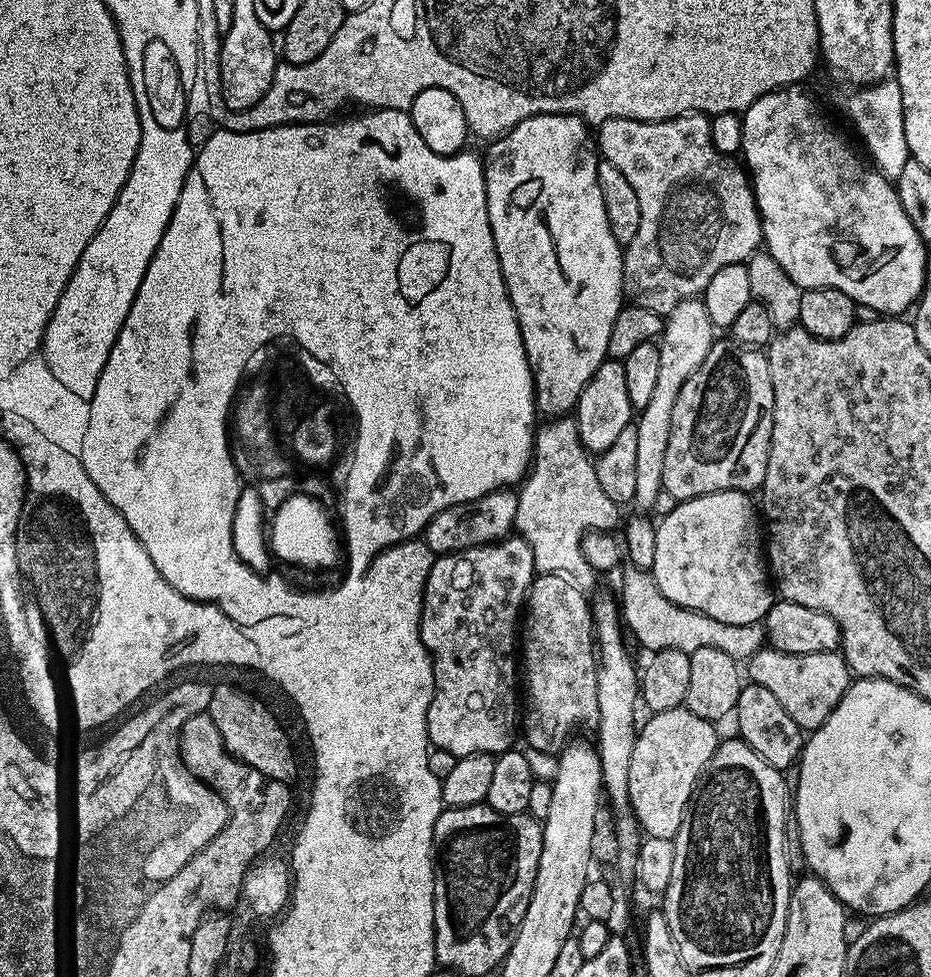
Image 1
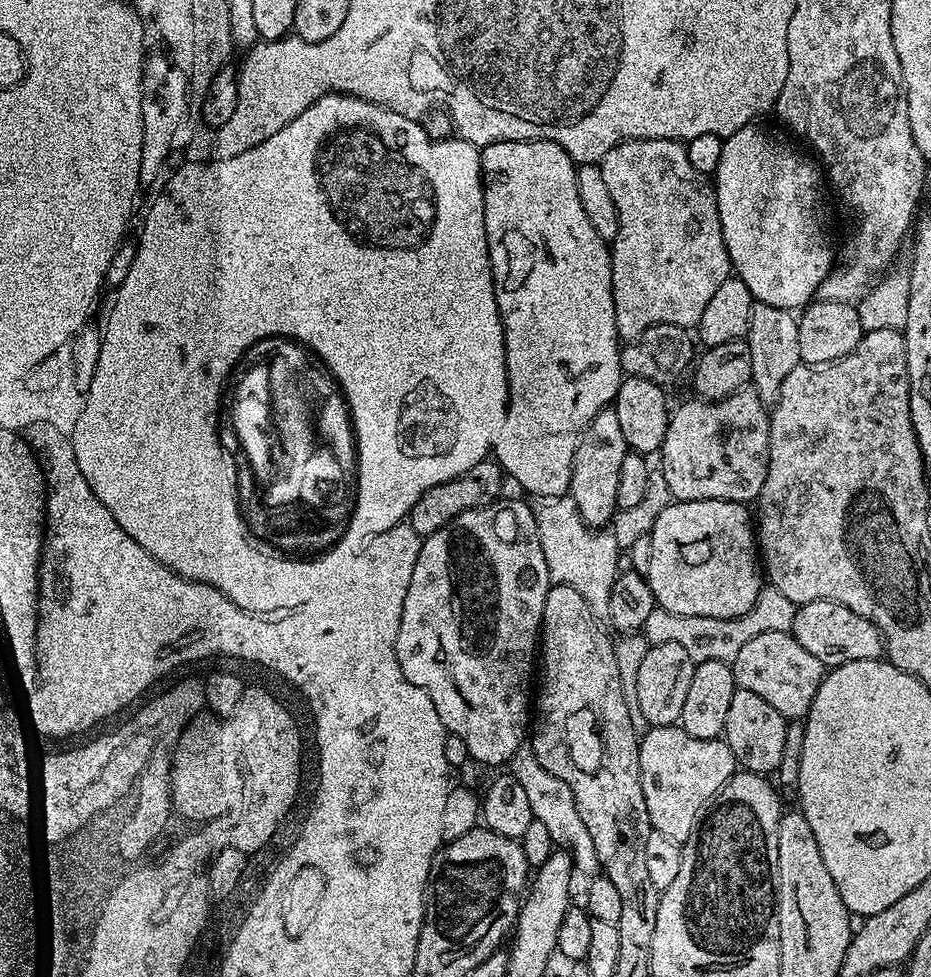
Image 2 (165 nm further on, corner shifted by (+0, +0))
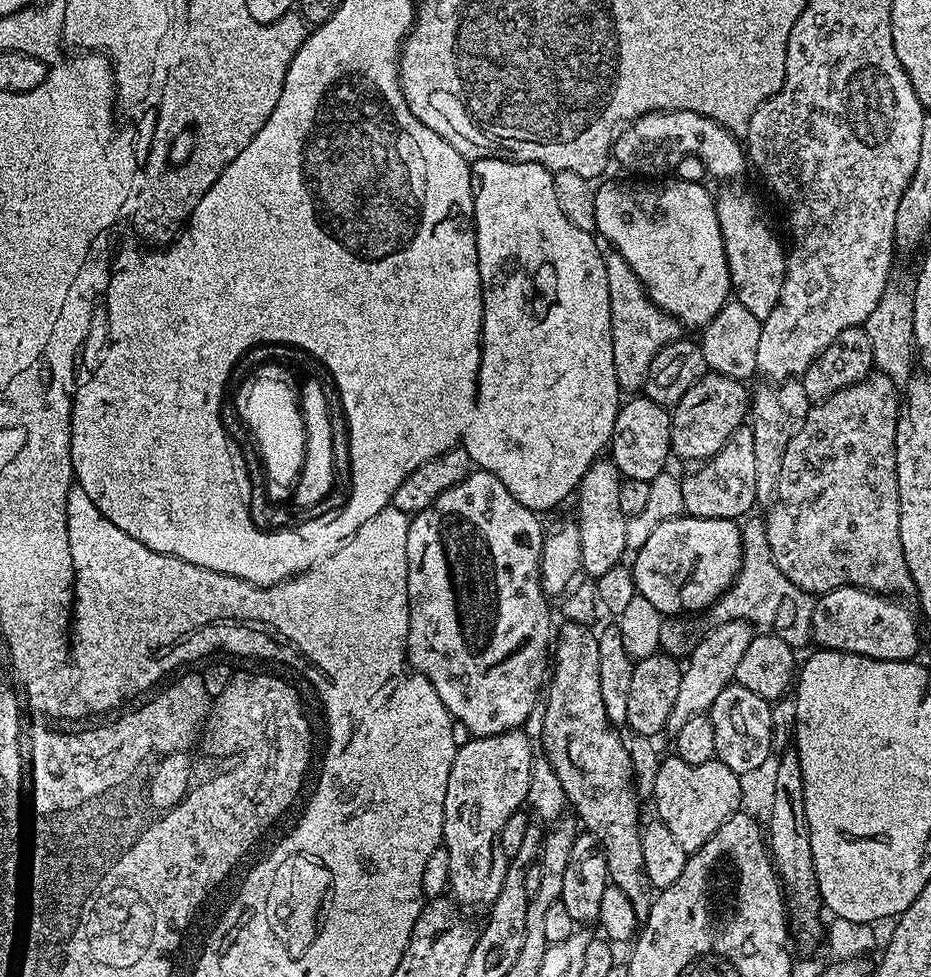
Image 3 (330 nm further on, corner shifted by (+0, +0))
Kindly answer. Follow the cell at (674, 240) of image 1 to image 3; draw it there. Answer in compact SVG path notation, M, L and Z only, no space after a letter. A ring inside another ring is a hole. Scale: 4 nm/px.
M609 251L605 255L604 265L606 266L606 286L610 286L610 330L614 346L614 374L618 378L621 393L636 394L643 389L644 375L650 368L650 362L654 362L654 354L658 354L662 346L681 339L682 325L669 312L662 312L660 307L649 298L648 291L644 289L644 283L634 274L634 270L630 270L630 266L620 252Z

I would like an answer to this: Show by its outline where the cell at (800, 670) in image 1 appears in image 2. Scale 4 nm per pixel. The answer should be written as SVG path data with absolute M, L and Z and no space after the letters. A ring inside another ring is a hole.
M767 632L758 634L758 638L750 638L750 642L738 650L738 658L730 663L737 688L745 688L766 698L778 714L792 722L807 717L814 694L818 694L818 686L826 675L826 665L818 662L810 650L805 650L791 632Z

